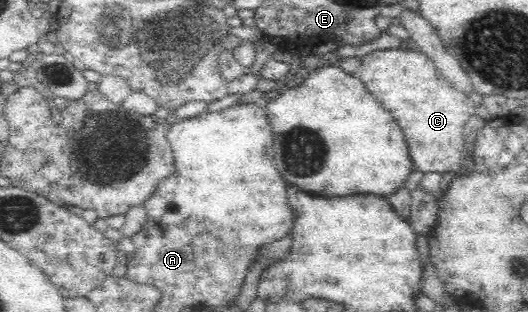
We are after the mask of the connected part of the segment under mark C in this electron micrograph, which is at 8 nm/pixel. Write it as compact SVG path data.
M377 50L360 57L359 69L354 74L375 100L391 112L409 145L411 160L421 172L459 172L464 153L463 134L468 120L475 112L475 104L464 92L455 90L439 74L431 58L413 50Z

